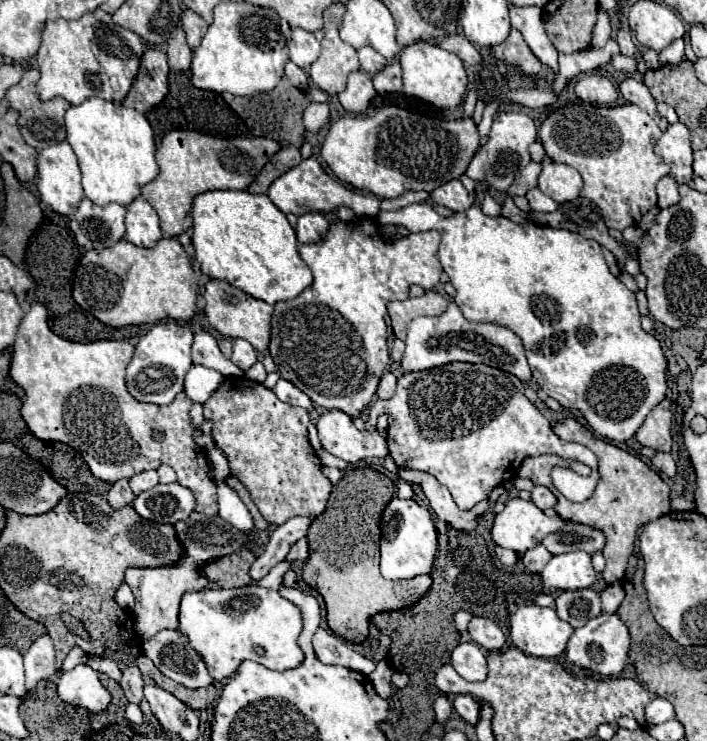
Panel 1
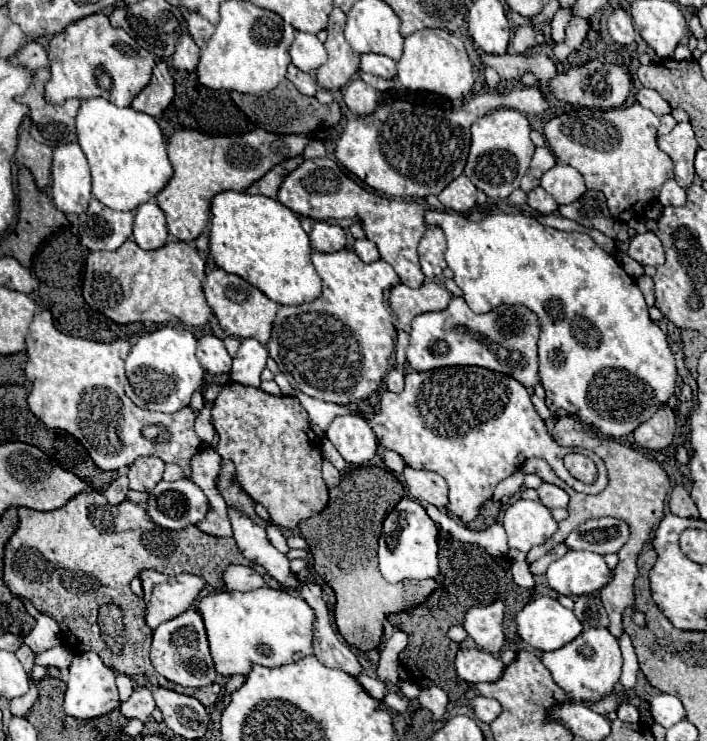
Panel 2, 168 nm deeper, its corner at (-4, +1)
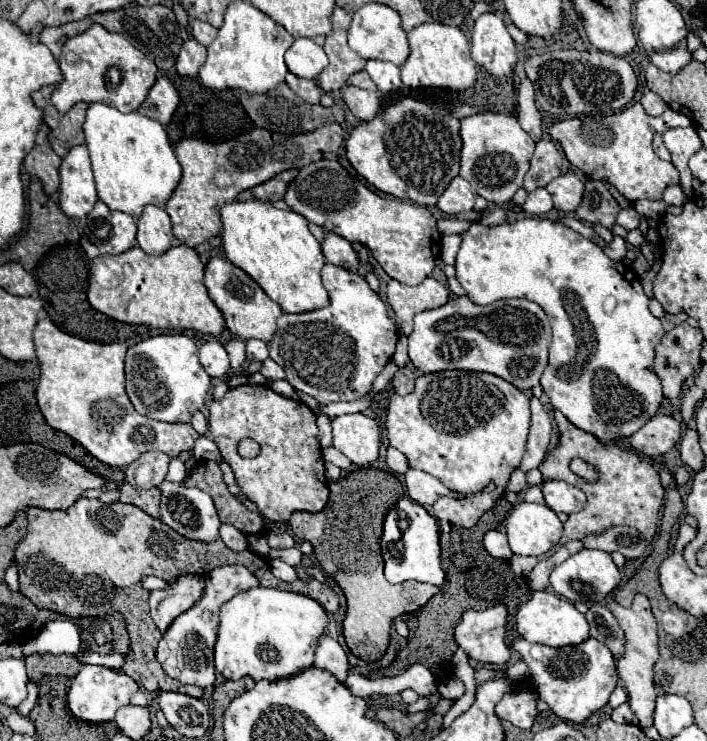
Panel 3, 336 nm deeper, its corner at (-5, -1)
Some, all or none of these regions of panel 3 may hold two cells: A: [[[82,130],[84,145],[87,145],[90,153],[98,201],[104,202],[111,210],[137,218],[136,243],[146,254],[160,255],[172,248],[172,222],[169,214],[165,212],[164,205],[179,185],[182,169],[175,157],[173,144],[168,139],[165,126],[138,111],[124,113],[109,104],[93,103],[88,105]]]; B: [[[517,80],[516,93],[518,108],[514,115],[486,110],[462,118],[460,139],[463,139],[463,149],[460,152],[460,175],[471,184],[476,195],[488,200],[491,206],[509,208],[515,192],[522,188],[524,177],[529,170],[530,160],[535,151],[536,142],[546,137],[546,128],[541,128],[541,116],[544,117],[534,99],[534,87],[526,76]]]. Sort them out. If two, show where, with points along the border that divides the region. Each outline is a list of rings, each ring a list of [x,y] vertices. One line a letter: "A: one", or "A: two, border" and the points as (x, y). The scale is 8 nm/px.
A: two, border (163, 207), (148, 204), (142, 209), (137, 218)
B: two, border (514, 115), (520, 127), (535, 143)

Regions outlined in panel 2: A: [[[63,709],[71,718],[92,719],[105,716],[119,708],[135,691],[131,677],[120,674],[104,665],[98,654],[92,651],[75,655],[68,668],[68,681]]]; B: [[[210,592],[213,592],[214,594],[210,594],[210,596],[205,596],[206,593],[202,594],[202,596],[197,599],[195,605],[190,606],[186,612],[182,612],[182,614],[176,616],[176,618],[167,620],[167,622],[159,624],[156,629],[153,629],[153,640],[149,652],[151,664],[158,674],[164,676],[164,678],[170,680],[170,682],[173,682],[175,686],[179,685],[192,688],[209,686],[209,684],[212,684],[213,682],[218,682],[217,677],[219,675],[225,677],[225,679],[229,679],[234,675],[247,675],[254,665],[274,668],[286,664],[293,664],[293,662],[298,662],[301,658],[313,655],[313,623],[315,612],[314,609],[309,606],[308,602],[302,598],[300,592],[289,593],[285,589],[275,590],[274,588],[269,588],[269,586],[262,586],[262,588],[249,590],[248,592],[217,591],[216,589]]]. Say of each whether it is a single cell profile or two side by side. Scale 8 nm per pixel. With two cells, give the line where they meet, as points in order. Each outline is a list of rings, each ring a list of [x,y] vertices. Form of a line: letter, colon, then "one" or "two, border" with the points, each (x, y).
A: two, border (117, 673), (115, 682), (118, 698), (121, 701)
B: two, border (195, 605), (205, 627), (214, 669), (219, 674)

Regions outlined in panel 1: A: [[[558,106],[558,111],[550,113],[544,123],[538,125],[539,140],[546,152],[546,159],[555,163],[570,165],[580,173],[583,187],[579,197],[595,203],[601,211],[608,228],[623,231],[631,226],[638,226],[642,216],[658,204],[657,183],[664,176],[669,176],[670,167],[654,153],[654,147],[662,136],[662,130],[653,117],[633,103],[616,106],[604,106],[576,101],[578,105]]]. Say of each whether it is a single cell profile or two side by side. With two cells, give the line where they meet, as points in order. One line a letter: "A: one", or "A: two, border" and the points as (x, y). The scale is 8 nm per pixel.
A: one

